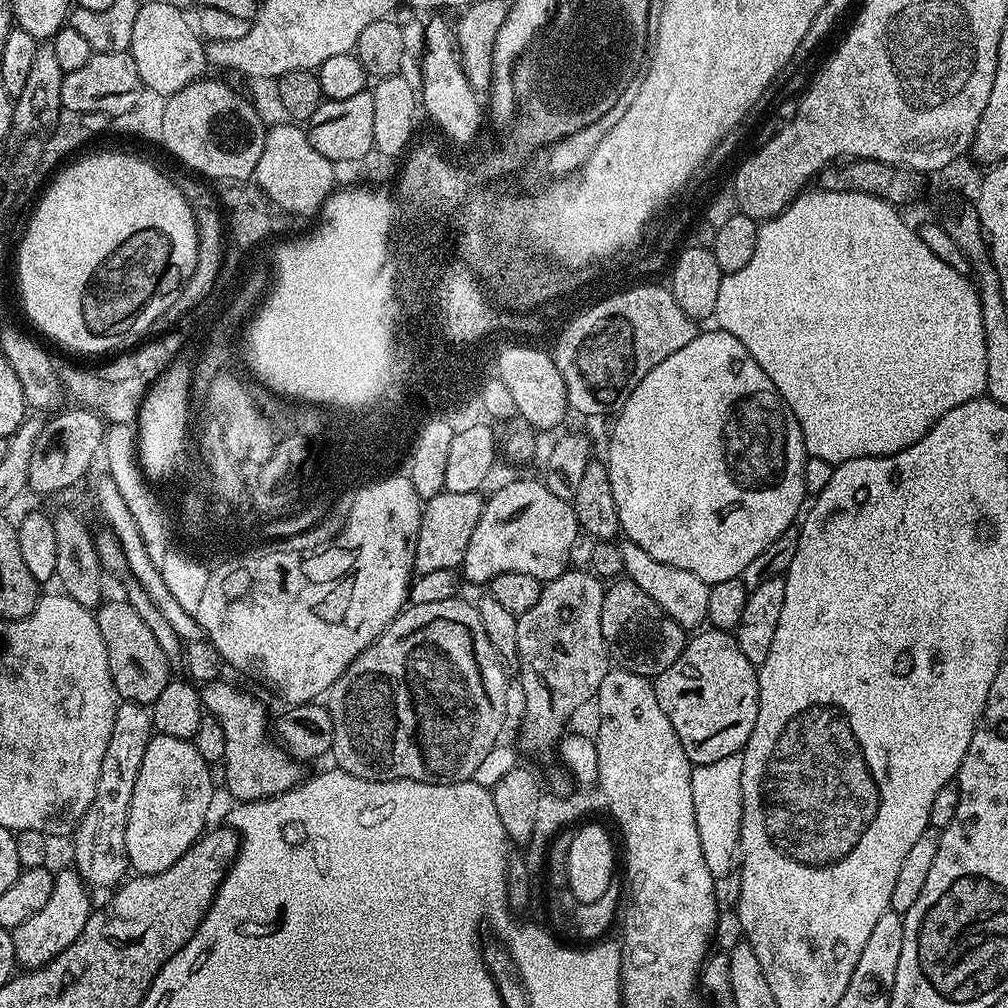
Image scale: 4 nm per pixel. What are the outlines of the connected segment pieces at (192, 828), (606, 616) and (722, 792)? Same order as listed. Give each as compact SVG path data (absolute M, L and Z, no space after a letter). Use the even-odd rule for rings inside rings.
M152 736L138 769L126 822L125 853L133 873L153 876L170 870L193 842L204 835L214 795L210 772L192 740Z
M617 578L611 581L604 590L602 638L606 638L609 657L614 661L617 669L655 678L662 674L662 670L666 670L666 666L674 666L674 662L678 662L678 654L682 654L686 643L686 630L682 626L678 626L678 622L674 622L674 618L667 616L662 610L662 606L658 606L658 602L654 602L654 598L650 598L650 594L638 590L638 586L634 586L632 580Z
M742 755L718 758L718 762L697 764L694 768L697 781L708 780L708 824L706 820L706 840L710 845L710 863L712 874L717 878L728 878L733 875L738 864L740 850L740 827L742 826Z

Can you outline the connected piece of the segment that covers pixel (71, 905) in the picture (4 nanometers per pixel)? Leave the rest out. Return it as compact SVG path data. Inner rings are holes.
M69 866L55 873L54 890L46 901L46 907L38 910L34 918L22 922L22 926L11 929L14 954L21 969L35 970L46 966L54 958L58 958L58 954L62 954L62 950L66 950L66 946L70 946L70 942L78 938L78 934L82 934L82 926L86 926L94 911L94 903L92 904L88 893L90 888L75 867Z

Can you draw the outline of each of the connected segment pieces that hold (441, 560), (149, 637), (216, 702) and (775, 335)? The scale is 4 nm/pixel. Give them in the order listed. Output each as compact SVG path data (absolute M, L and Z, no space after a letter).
M445 491L423 501L416 539L415 571L419 575L421 572L424 576L432 576L435 572L448 572L463 565L466 546L470 546L474 526L478 526L478 518L482 518L484 502L485 497L480 492L450 494Z
M123 599L110 600L101 603L100 607L95 609L94 615L98 622L98 630L102 630L102 642L106 642L106 658L110 662L110 678L114 678L116 694L121 701L150 706L168 685L170 679L168 659L166 654L162 654L162 646L158 646L154 634L150 634L150 626L146 626L146 622L138 618L138 612Z
M217 678L203 685L200 703L204 705L205 713L213 716L218 726L222 726L222 734L226 736L226 754L222 761L225 768L224 788L233 796L233 801L265 800L300 783L301 761L285 752L273 739L270 720L268 724L263 706L250 693L227 684L224 678Z
M805 190L779 214L763 221L756 229L754 254L742 270L727 273L718 286L718 306L714 317L715 327L730 334L750 350L750 358L762 366L766 378L774 382L778 394L794 414L802 430L804 451L808 456L822 458L833 466L845 464L854 458L889 456L901 452L914 442L921 440L928 431L954 406L976 400L985 395L986 386L986 338L982 330L980 296L975 283L968 276L958 274L926 242L922 242L919 231L911 228L900 217L901 209L880 196L861 192L822 192Z

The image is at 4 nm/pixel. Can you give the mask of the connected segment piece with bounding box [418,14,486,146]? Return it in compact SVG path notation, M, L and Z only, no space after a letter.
M444 14L433 16L436 17L424 28L424 57L420 60L418 96L422 101L423 111L424 108L428 111L429 118L452 139L449 141L464 146L481 135L480 123L485 123L486 112L482 107L481 97L472 88L464 68L460 65L460 49L456 46L453 21L448 21Z

